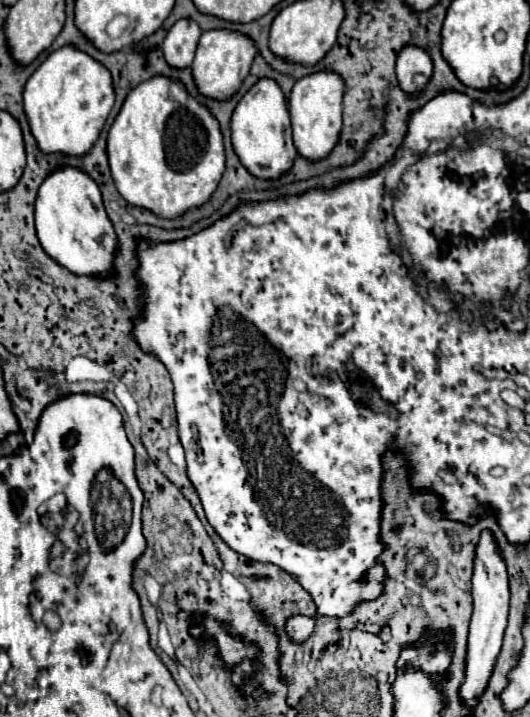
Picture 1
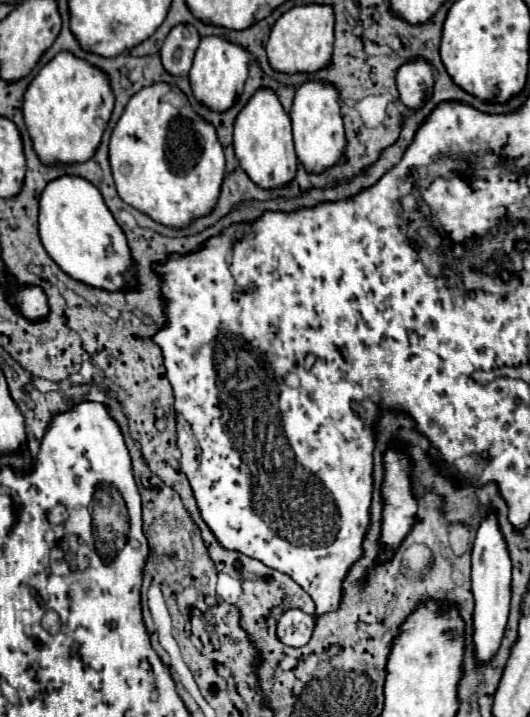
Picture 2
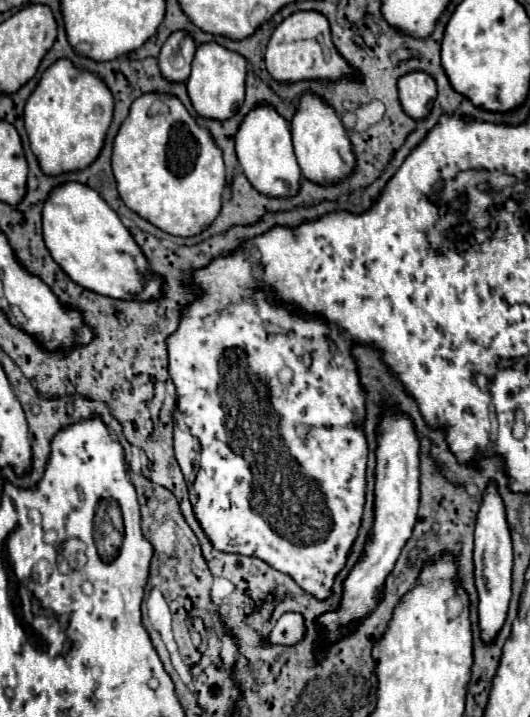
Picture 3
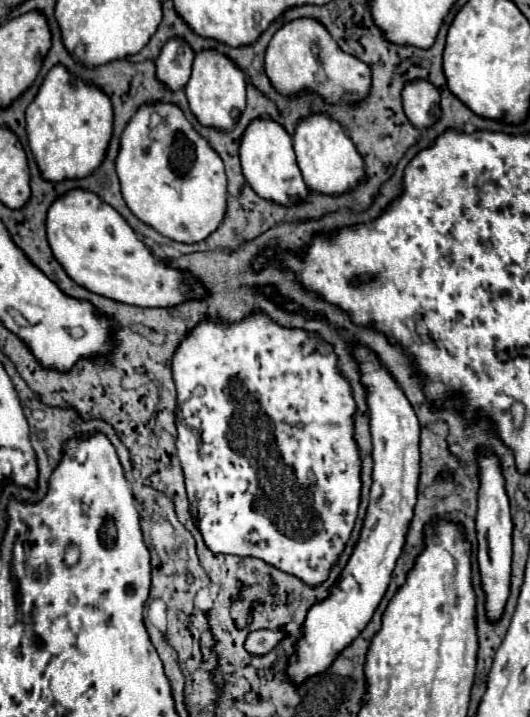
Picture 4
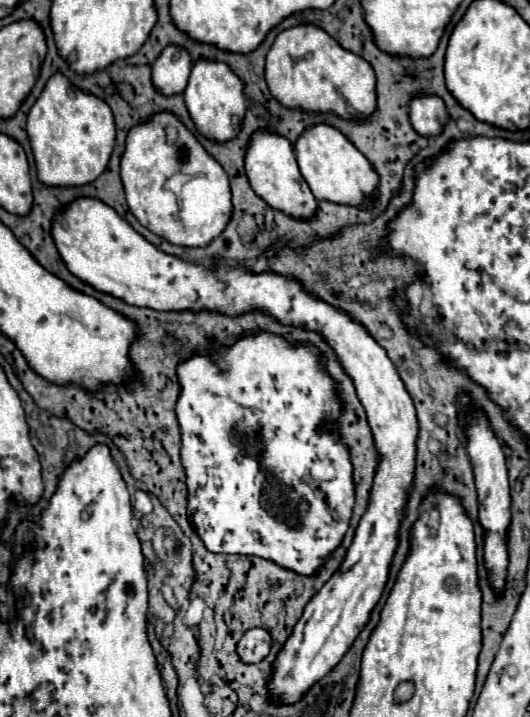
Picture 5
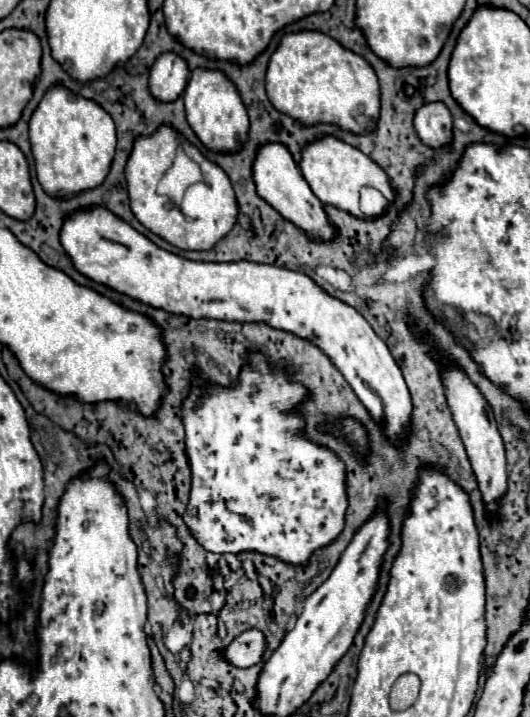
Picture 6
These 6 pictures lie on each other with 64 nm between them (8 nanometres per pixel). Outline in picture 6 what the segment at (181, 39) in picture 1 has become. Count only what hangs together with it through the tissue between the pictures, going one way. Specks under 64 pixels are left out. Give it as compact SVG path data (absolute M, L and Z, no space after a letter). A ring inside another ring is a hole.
M162 54L150 68L150 94L160 102L174 102L188 84L190 70L176 54Z

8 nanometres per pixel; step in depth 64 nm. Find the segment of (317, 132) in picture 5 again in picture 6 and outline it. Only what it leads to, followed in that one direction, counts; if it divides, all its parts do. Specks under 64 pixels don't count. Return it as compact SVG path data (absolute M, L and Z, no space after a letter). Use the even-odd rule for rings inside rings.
M332 136L316 140L316 142L312 142L304 148L300 170L302 170L302 176L306 178L306 182L310 184L312 192L320 198L322 204L344 210L344 212L348 212L348 214L352 214L354 218L360 218L360 220L366 218L360 212L360 206L358 206L358 200L356 200L356 194L360 194L362 186L374 186L390 202L396 200L396 190L390 184L388 174L376 162L372 162L366 154L362 154L360 150L356 150L356 148L352 148L352 146L340 142L338 138L332 138Z

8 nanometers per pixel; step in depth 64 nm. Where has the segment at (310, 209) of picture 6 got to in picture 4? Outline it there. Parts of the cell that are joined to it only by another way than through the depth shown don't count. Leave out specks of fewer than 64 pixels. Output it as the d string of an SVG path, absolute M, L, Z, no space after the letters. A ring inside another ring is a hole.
M254 120L242 136L240 160L242 160L242 172L244 172L246 182L264 200L270 200L282 206L294 206L294 204L304 202L310 196L310 190L306 188L300 168L296 164L292 138L278 122Z

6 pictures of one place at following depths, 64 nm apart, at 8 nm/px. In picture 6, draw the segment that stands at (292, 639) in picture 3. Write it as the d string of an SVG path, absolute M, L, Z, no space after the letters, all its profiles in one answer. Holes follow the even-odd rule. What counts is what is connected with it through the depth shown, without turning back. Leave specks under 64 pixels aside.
M246 630L240 636L236 636L226 648L222 648L218 654L224 662L236 668L250 668L260 662L264 646L266 640L260 630Z

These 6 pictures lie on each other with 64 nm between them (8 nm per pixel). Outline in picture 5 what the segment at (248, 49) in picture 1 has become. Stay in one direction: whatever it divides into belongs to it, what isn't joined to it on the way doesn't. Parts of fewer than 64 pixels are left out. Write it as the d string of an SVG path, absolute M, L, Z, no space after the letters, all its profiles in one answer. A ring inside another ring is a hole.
M206 60L196 62L192 66L192 74L184 90L184 102L196 130L212 142L218 144L230 142L242 128L246 114L244 90L240 86L240 78L236 78L236 74L232 74L232 70L224 66L224 62L206 62Z

